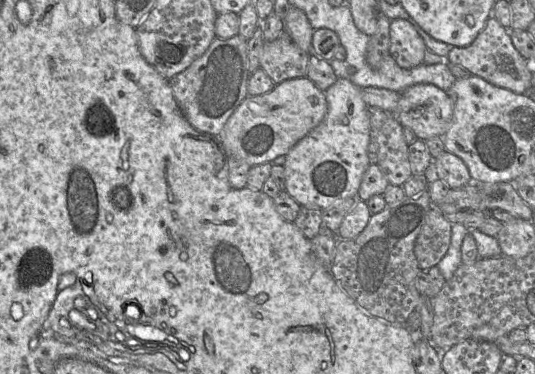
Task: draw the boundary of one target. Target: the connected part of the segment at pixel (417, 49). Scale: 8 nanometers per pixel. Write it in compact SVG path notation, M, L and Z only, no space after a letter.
M405 19L391 20L390 55L404 69L423 64L427 47L413 24Z

